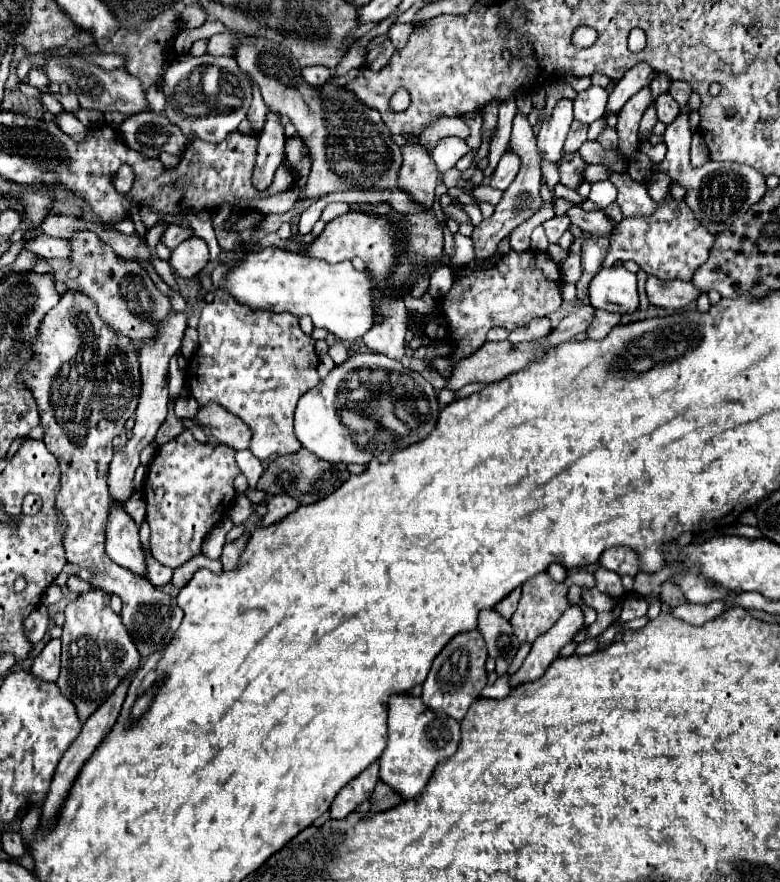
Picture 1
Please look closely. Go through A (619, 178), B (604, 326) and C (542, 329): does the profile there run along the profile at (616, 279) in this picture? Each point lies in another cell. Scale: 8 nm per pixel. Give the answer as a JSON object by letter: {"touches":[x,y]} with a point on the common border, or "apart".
{"A":"apart","B":{"touches":[610,311]},"C":"apart"}

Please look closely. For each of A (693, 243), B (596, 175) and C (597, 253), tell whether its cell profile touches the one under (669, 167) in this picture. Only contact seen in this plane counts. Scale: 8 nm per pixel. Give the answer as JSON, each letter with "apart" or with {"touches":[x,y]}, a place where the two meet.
{"A":{"touches":[698,219]},"B":"apart","C":"apart"}

